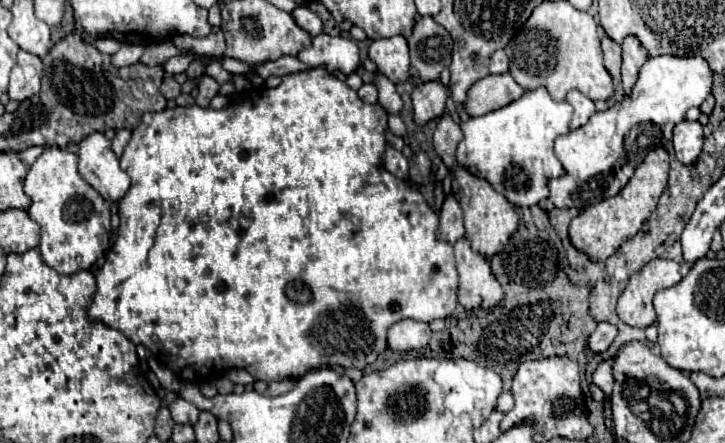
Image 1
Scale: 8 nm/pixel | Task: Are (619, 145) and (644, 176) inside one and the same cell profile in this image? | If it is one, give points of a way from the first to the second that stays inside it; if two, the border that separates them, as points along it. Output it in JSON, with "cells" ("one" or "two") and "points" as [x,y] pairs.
{"cells":"two","points":[[611,198],[620,193],[621,189],[627,185],[629,179],[635,174],[635,169],[651,151],[654,151],[657,147],[664,147]]}

